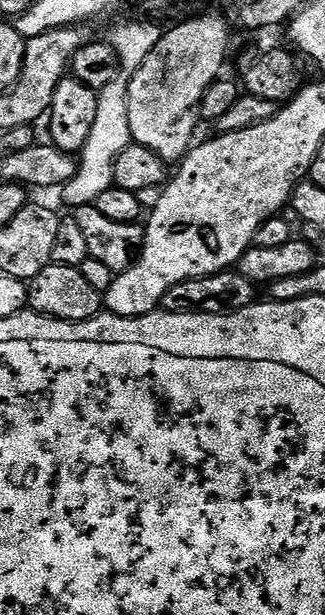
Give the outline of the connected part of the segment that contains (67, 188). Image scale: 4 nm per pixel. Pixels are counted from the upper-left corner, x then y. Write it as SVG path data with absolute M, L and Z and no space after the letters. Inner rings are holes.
M118 80L107 84L97 95L97 111L95 112L95 125L91 127L91 136L87 136L87 144L81 149L77 174L67 180L67 184L60 187L59 194L70 208L79 206L92 206L96 203L107 188L114 186L113 173L115 160L123 148L133 142L133 133L129 123L129 84L128 81Z

